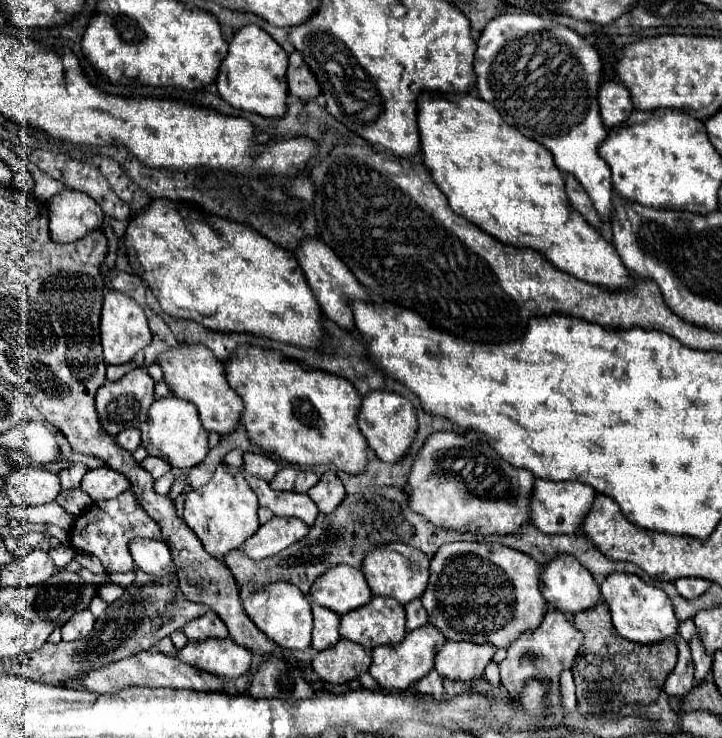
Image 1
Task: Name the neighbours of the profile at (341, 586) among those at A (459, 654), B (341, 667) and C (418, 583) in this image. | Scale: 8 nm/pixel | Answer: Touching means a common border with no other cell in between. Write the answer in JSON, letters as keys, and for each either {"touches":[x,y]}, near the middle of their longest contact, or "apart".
{"A":"apart","B":"apart","C":{"touches":[367,581]}}

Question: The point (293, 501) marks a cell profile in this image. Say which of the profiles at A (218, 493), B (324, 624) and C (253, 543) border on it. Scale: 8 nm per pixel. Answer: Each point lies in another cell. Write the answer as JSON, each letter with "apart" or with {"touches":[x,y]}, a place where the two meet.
{"A":{"touches":[251,488]},"B":"apart","C":{"touches":[294,517]}}

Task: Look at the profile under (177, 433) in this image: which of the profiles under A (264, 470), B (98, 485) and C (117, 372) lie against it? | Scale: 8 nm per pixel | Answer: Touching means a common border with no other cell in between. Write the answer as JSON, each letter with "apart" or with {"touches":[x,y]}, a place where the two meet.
{"A":"apart","B":"apart","C":"apart"}

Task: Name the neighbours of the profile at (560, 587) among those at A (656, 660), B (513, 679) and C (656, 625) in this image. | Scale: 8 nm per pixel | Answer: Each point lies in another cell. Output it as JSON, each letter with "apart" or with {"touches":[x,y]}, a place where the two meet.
{"A":{"touches":[588,607]},"B":{"touches":[559,610]},"C":{"touches":[600,591]}}

